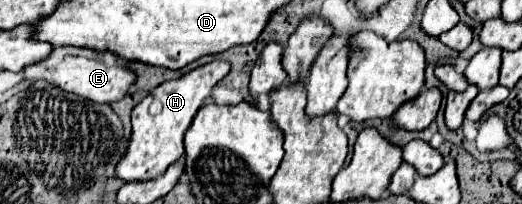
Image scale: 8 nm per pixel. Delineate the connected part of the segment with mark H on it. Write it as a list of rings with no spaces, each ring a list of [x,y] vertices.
[[[212,61],[192,69],[190,73],[164,81],[150,91],[132,111],[132,137],[124,159],[116,165],[120,181],[148,181],[162,175],[168,165],[184,155],[184,133],[188,131],[196,111],[210,97],[212,87],[230,71],[226,61]]]

